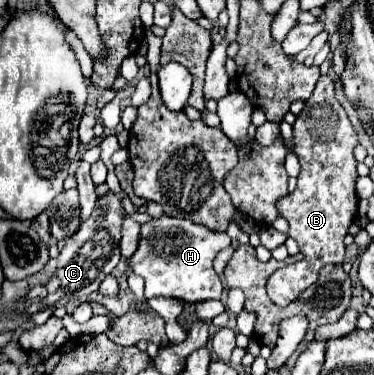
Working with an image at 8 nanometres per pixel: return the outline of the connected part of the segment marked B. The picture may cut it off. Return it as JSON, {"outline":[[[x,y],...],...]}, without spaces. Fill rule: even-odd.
{"outline":[[[326,74],[318,80],[312,98],[306,102],[294,124],[294,154],[302,164],[298,186],[292,194],[286,194],[276,202],[280,216],[290,224],[288,234],[298,242],[300,252],[304,254],[302,262],[284,266],[270,276],[268,296],[278,306],[288,306],[308,286],[312,286],[318,280],[322,266],[344,262],[344,236],[348,234],[348,226],[354,222],[358,210],[356,144],[358,134],[334,96],[334,80]]]}

